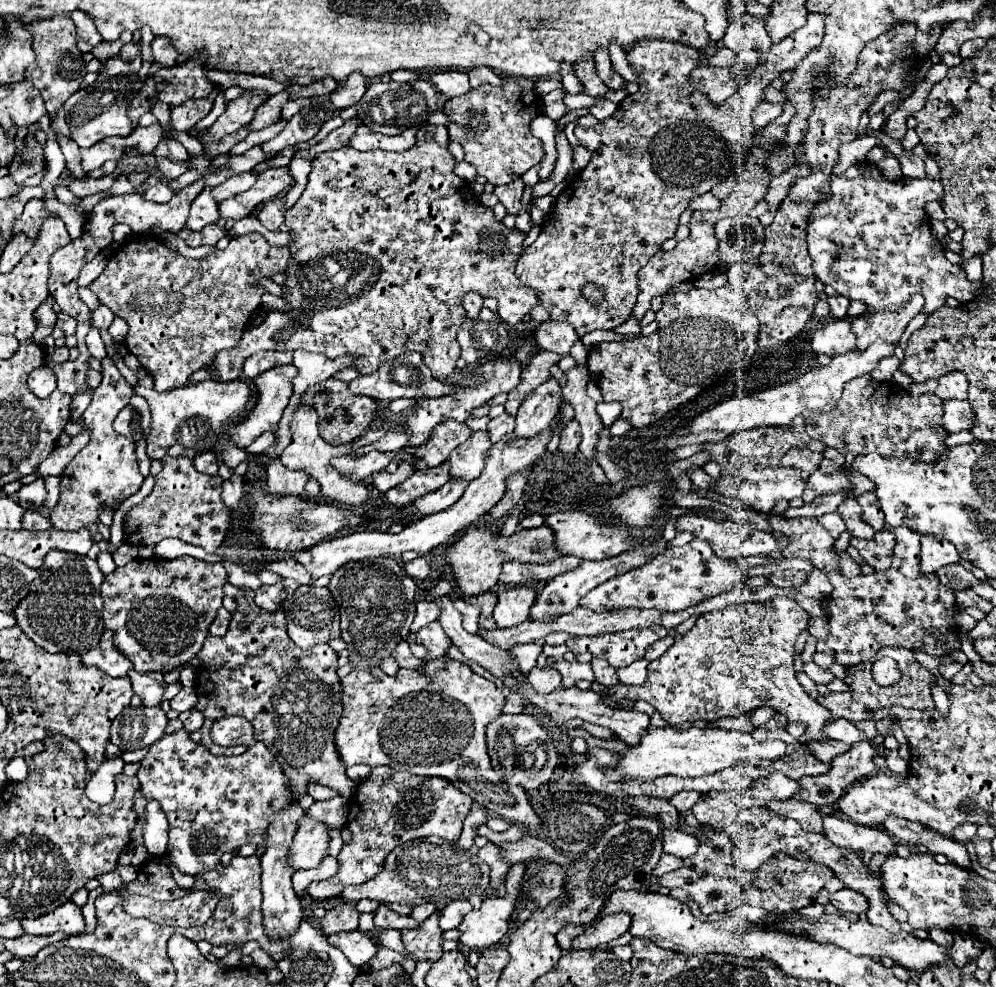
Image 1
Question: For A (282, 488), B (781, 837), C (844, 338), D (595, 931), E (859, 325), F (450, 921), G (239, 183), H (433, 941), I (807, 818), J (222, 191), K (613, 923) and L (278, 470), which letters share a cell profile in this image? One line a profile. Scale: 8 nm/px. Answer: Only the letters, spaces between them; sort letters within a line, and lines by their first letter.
A L
B
C
D K
E
F
G J
H
I

